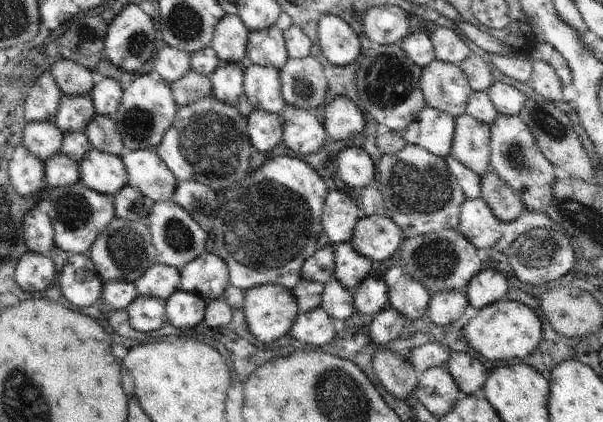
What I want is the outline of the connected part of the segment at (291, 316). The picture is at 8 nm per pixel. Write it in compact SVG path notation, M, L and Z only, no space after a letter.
M271 283L247 290L244 311L249 333L260 343L273 343L287 335L301 314L292 290Z

